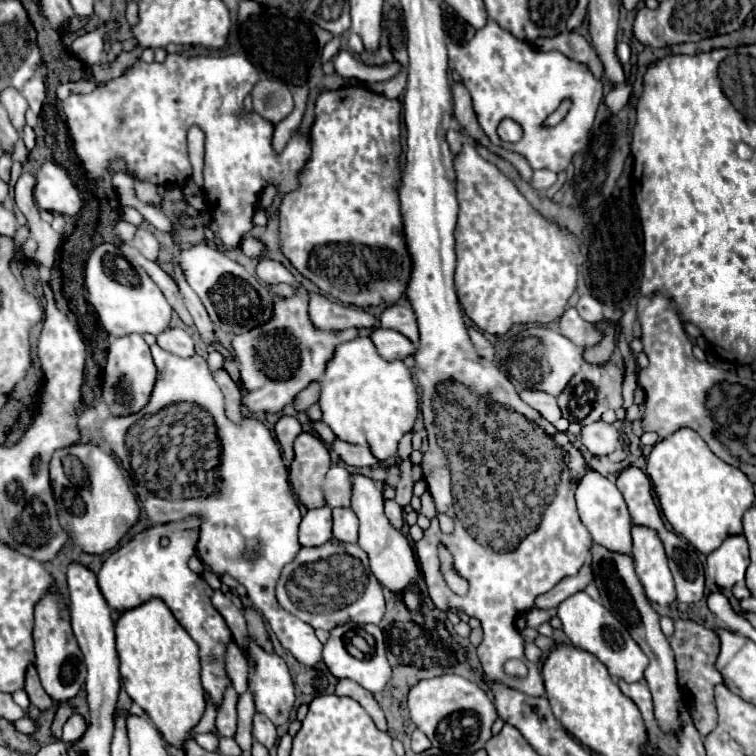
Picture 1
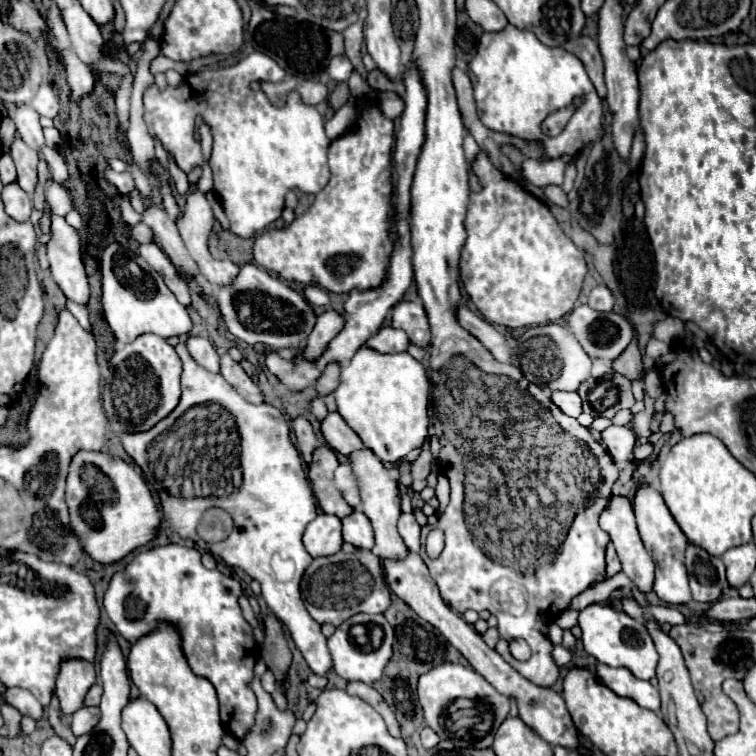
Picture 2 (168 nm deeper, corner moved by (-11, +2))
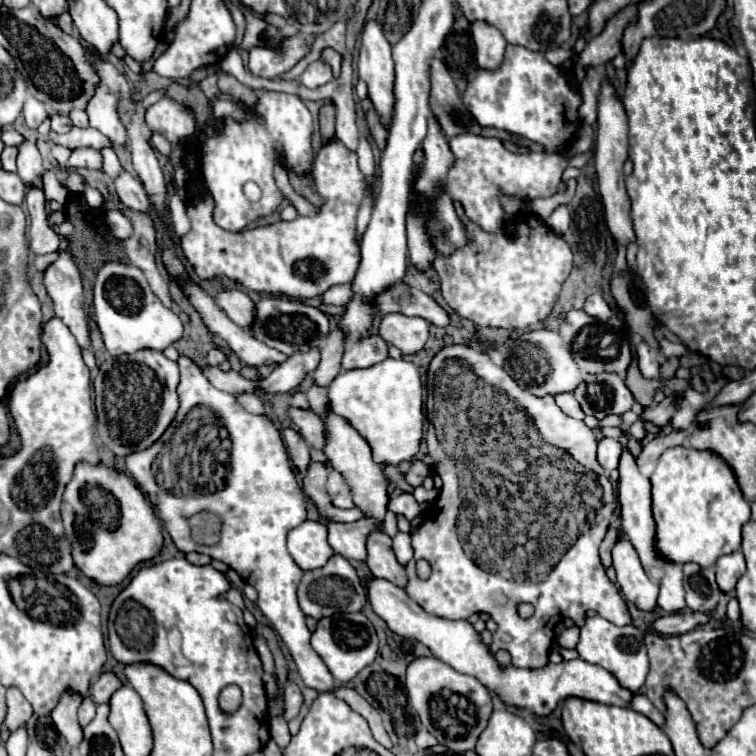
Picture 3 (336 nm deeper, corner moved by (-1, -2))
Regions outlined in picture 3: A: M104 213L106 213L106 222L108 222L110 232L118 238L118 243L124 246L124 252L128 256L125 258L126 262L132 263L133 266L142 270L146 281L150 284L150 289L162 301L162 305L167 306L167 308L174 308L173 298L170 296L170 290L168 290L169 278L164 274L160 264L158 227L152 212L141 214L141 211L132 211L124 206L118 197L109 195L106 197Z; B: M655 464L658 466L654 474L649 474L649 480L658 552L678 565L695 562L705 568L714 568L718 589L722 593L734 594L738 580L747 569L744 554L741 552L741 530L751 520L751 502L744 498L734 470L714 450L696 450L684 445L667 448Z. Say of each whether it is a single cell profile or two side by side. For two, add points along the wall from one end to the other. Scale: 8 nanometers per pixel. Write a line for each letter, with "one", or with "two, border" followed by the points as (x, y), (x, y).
A: two, border (105, 210), (109, 208), (119, 209), (131, 221), (133, 232), (121, 243)
B: two, border (740, 551), (736, 550), (722, 555), (714, 563), (714, 567)

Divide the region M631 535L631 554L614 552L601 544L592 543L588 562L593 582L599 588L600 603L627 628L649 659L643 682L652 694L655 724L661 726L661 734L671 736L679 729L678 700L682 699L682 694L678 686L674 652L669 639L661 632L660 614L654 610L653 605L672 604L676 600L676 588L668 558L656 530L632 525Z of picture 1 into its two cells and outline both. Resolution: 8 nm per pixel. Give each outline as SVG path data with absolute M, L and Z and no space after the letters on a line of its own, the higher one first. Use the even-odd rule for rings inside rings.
M632 525L632 548L630 556L634 560L635 573L645 590L647 599L653 605L668 606L676 600L676 588L669 569L668 558L655 529Z
M592 543L588 562L593 574L593 582L599 588L600 603L627 628L633 640L649 659L643 682L649 687L654 704L655 724L661 726L661 734L671 736L679 729L678 700L682 694L678 686L676 663L669 639L661 632L660 614L647 599L645 590L635 573L634 560L630 554L614 552L601 544Z

